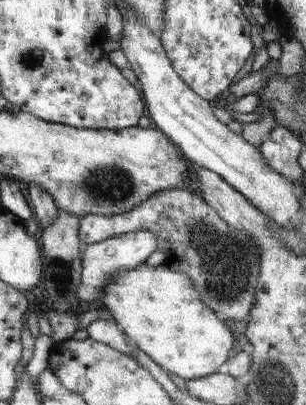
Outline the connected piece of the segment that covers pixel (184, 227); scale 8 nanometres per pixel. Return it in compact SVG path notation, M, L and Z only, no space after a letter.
M173 188L163 190L146 199L133 210L119 215L103 216L95 213L83 215L79 223L81 231L82 247L100 243L103 240L125 235L131 231L151 231L158 241L158 251L167 256L164 265L172 271L182 272L190 277L192 287L199 291L199 297L203 299L213 312L223 313L229 321L247 321L251 319L251 307L254 306L254 292L257 290L260 279L260 251L255 240L246 237L245 232L232 228L227 222L222 221L218 212L202 198L187 188Z

